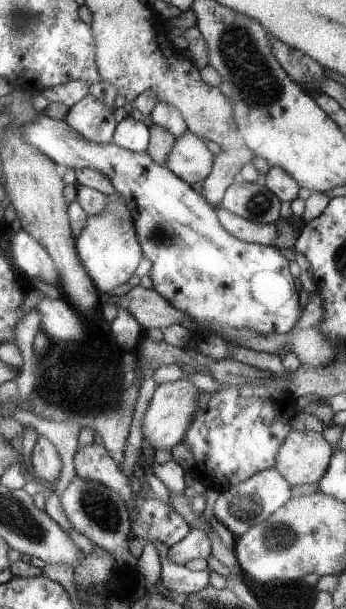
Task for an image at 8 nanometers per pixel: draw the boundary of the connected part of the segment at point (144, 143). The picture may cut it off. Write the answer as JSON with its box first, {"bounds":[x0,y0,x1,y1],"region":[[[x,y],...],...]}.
{"bounds":[112,114,150,152],"region":[[[137,114],[128,115],[118,123],[112,142],[129,151],[145,152],[150,145],[150,128]]]}

